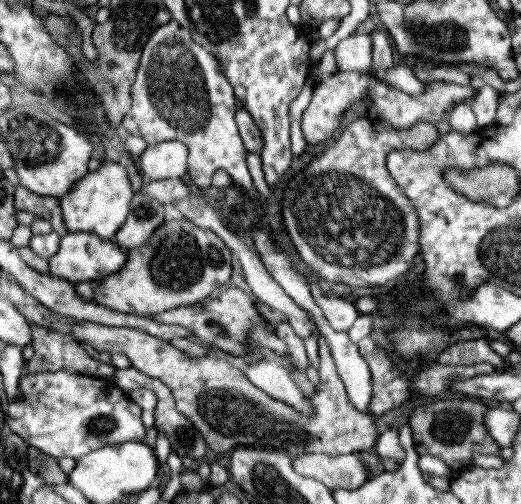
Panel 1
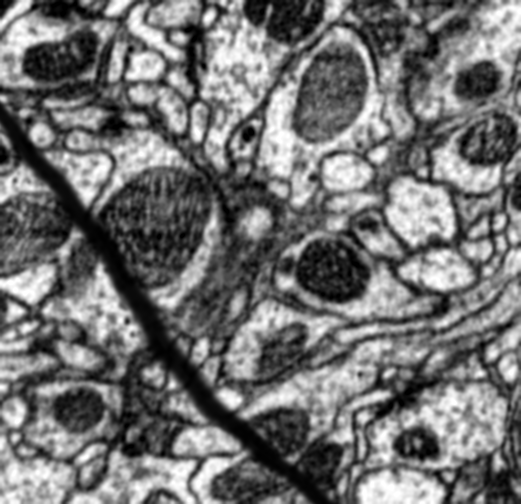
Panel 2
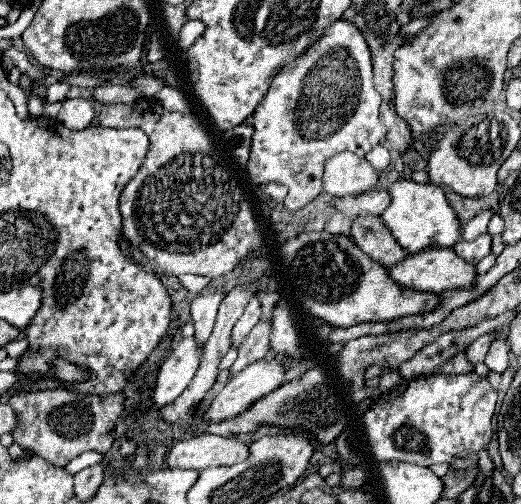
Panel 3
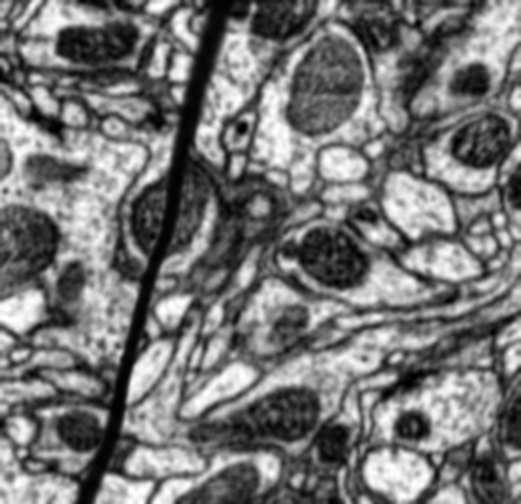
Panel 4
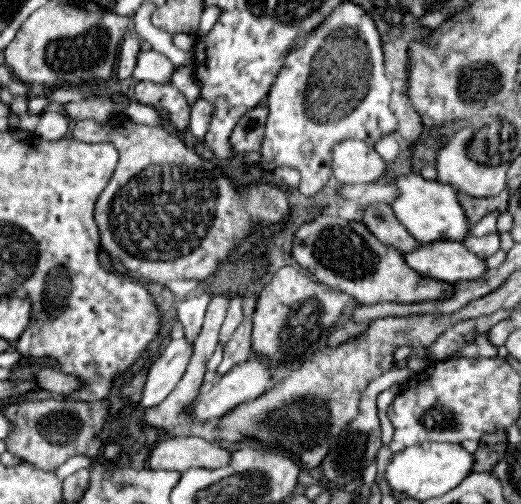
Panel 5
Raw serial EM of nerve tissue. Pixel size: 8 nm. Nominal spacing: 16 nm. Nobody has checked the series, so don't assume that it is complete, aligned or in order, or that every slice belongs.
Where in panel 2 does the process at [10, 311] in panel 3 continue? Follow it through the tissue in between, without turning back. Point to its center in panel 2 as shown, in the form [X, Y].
[34, 284]

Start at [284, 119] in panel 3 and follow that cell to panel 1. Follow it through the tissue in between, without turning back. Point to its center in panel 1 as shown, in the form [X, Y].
[179, 94]

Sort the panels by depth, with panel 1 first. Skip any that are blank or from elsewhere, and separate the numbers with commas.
1, 4, 2, 5, 3

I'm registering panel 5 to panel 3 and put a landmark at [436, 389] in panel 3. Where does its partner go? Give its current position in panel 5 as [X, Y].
[462, 371]

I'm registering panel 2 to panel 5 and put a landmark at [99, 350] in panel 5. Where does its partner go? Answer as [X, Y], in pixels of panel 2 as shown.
[120, 327]

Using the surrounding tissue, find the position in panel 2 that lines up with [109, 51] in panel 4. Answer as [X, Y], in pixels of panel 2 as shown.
[71, 64]

